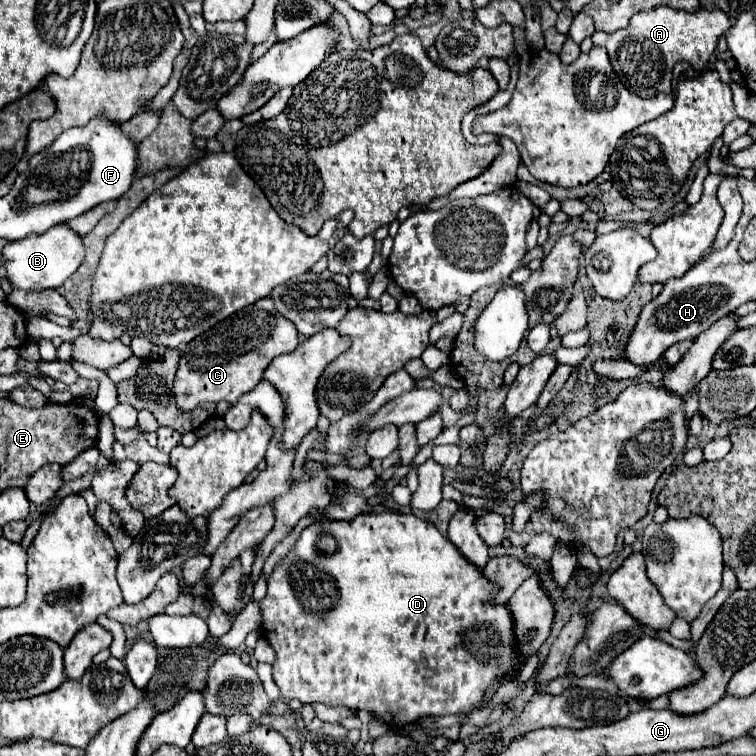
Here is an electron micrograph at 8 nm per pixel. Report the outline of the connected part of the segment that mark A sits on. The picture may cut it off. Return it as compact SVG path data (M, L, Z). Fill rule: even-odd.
M662 6L658 10L638 12L624 30L612 34L594 32L592 42L594 46L604 46L608 50L614 72L634 96L650 98L658 94L672 94L672 68L686 60L684 54L704 54L704 58L710 58L716 50L718 38L730 26L730 18L722 10L698 10L694 14Z

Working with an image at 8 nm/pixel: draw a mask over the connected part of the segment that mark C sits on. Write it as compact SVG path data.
M262 298L256 304L242 308L234 316L212 326L208 332L196 336L184 348L174 378L174 398L178 408L194 410L202 402L218 404L220 400L236 404L242 394L254 390L268 364L276 356L294 350L298 342L294 324L276 310L272 298Z

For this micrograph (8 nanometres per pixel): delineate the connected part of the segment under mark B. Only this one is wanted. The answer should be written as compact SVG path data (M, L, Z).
M58 224L58 228L50 228L42 236L26 236L18 244L6 244L2 250L6 280L24 292L42 292L48 288L60 288L82 262L84 248L78 234L74 234L66 224Z

